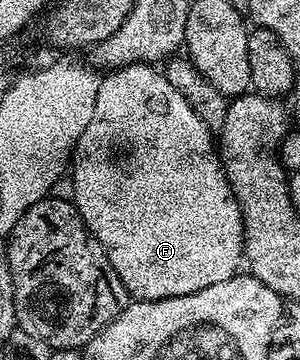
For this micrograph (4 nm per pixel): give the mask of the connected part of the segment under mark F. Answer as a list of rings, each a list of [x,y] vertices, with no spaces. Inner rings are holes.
[[[130,64],[126,68],[116,68],[107,71],[105,75],[101,77],[101,84],[96,94],[95,109],[92,112],[92,118],[88,126],[85,127],[84,132],[80,134],[78,144],[73,148],[72,155],[72,172],[74,168],[74,196],[72,195],[72,203],[78,207],[78,212],[82,215],[82,221],[85,222],[87,228],[90,229],[90,235],[96,237],[98,241],[102,243],[102,248],[106,252],[108,262],[112,266],[114,275],[120,278],[120,282],[124,282],[127,292],[130,293],[131,297],[135,301],[140,300],[167,300],[168,298],[176,298],[177,296],[187,296],[193,292],[199,292],[204,290],[208,286],[216,286],[216,282],[224,282],[228,278],[232,278],[240,268],[240,256],[239,256],[239,241],[236,239],[236,217],[239,215],[238,203],[234,201],[234,195],[230,189],[230,184],[226,181],[226,171],[222,169],[222,161],[216,155],[216,144],[212,139],[212,133],[209,128],[204,126],[204,122],[200,122],[200,118],[192,110],[192,106],[188,106],[188,102],[181,96],[178,91],[167,82],[165,75],[161,71],[157,72],[157,67],[149,64]]]

